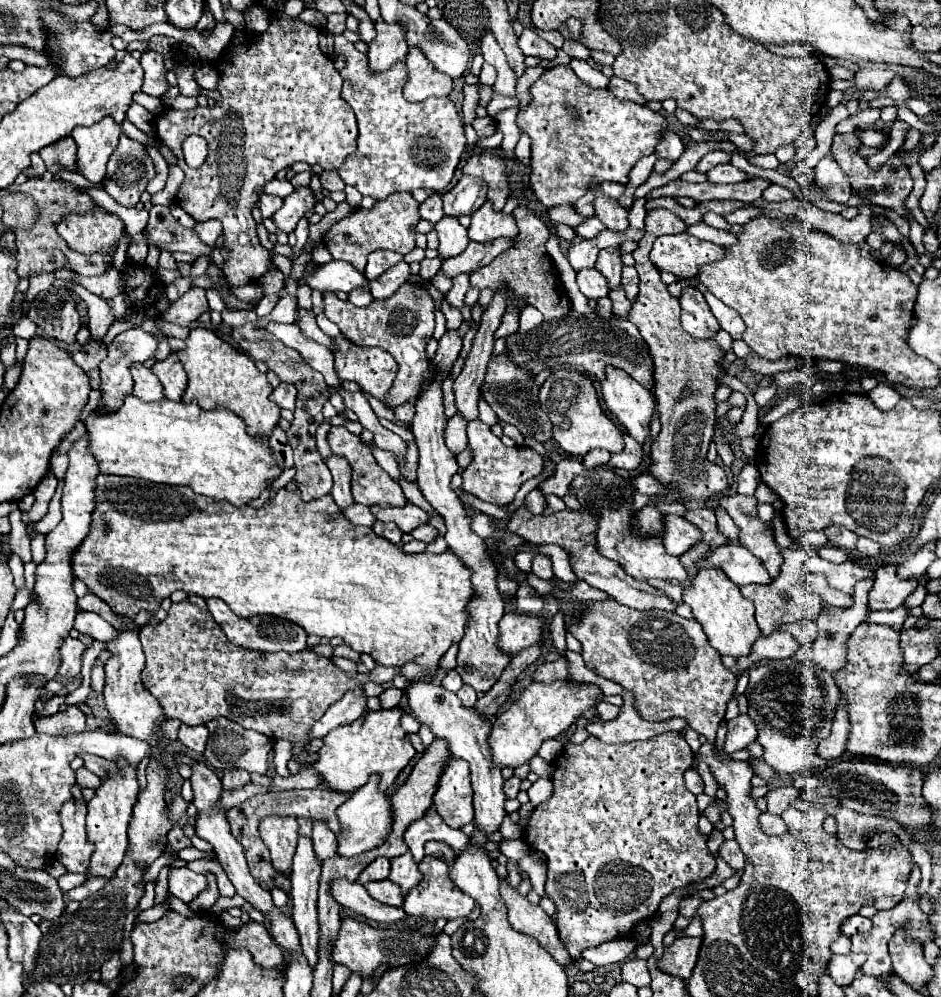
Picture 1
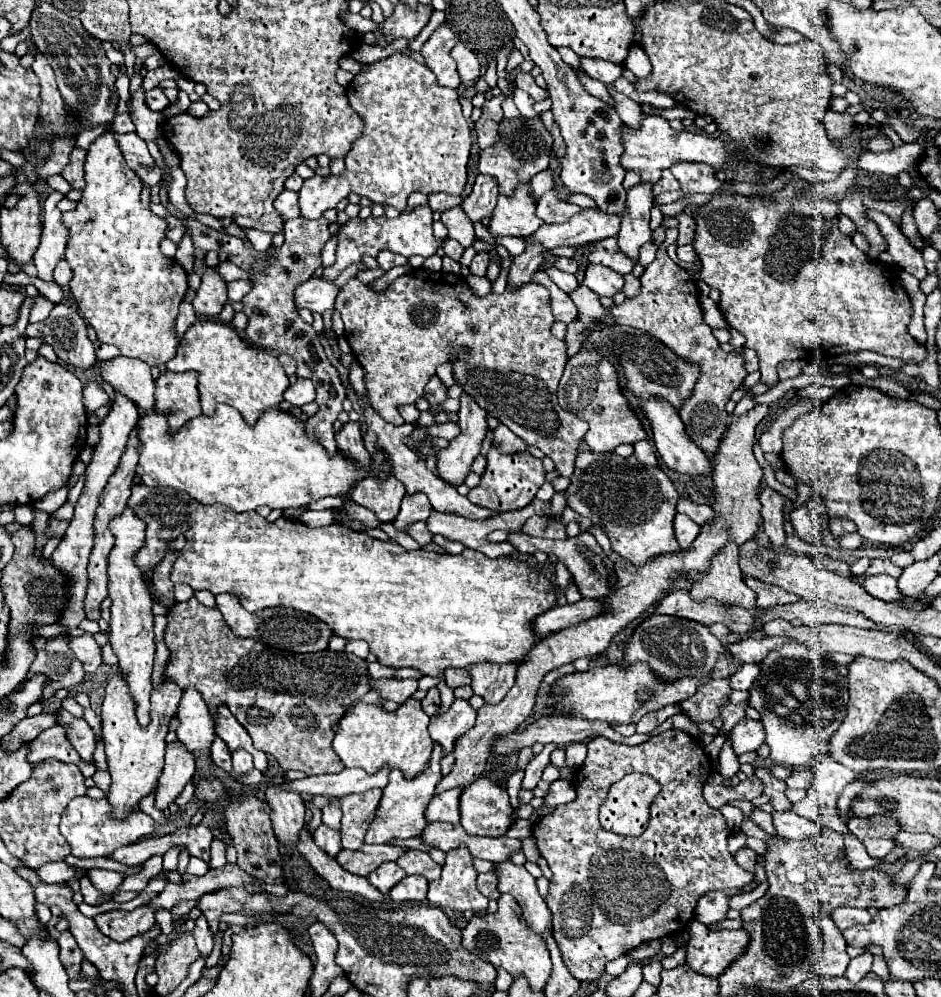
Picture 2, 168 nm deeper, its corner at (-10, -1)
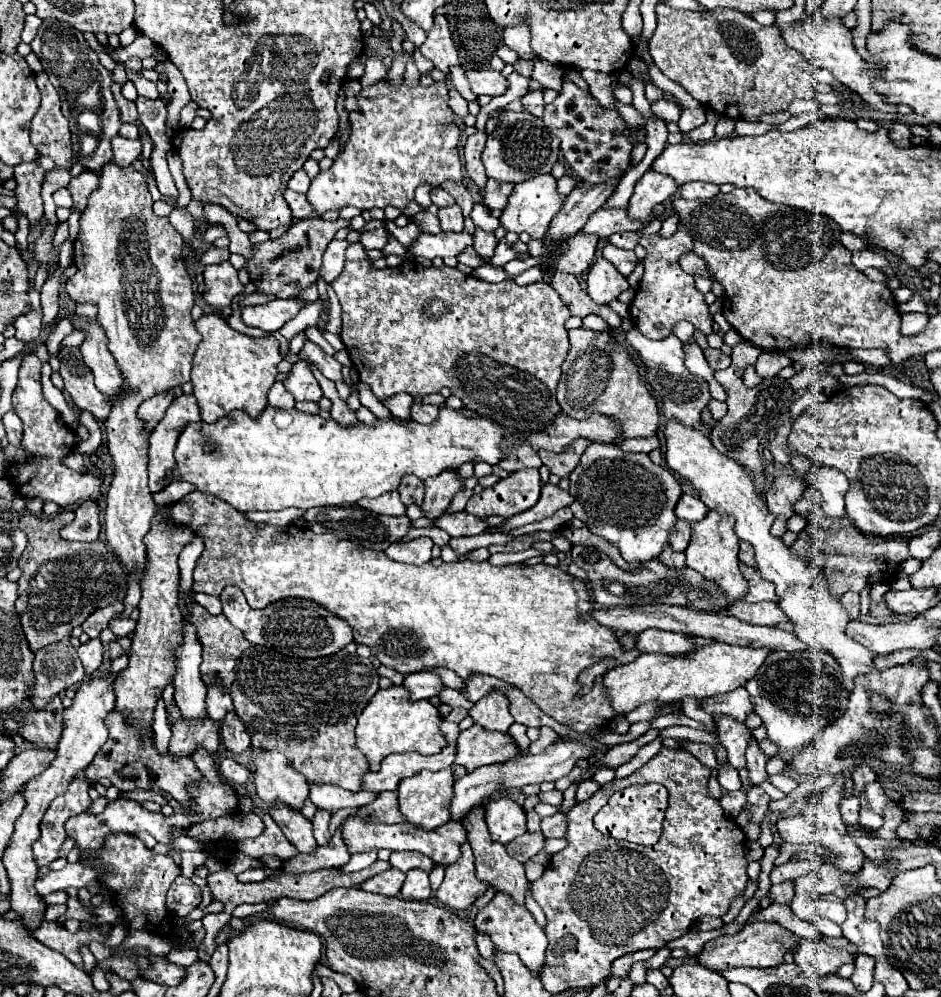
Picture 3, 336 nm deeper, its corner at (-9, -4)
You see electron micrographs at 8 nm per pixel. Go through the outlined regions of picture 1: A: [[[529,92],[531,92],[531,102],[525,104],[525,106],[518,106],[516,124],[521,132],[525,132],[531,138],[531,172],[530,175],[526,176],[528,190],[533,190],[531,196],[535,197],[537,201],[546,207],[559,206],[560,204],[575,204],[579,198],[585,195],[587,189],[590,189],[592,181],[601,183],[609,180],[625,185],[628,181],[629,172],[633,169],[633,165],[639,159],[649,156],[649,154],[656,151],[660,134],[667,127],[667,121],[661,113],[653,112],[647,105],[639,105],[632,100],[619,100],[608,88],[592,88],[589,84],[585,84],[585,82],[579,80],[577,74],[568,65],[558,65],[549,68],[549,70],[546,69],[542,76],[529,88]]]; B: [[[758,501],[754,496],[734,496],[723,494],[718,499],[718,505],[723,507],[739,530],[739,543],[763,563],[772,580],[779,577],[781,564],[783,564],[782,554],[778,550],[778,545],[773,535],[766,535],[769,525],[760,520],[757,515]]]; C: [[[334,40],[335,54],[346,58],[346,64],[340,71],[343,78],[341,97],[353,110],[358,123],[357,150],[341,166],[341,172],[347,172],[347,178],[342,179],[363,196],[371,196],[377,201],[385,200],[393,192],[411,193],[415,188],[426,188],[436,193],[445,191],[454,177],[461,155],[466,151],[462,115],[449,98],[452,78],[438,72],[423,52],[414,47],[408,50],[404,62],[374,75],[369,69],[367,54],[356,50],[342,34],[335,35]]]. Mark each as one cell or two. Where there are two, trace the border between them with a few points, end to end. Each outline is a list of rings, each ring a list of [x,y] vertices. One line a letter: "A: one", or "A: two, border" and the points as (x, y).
A: one
B: one
C: two, border (404, 62), (406, 75), (402, 94), (409, 101), (420, 102), (431, 96), (448, 96)

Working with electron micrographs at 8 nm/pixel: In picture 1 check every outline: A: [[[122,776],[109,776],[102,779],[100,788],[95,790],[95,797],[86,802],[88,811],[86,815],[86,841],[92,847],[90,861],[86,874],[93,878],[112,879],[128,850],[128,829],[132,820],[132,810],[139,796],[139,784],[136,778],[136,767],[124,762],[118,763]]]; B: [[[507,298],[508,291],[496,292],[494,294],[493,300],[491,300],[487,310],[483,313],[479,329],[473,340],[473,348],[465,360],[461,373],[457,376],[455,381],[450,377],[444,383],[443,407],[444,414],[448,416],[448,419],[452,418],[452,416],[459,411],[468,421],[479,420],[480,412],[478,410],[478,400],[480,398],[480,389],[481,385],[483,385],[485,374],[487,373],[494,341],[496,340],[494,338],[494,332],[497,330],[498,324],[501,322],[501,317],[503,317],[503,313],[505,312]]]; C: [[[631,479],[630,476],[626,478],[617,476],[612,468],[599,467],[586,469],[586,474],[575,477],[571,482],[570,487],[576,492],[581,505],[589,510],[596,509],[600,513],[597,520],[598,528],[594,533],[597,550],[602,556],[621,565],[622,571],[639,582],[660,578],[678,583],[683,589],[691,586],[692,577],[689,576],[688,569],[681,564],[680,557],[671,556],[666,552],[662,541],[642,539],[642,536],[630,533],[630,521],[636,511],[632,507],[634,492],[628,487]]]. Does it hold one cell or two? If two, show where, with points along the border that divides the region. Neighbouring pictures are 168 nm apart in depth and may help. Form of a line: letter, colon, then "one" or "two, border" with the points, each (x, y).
A: one
B: two, border (454, 381), (452, 384), (454, 406), (458, 410)
C: one

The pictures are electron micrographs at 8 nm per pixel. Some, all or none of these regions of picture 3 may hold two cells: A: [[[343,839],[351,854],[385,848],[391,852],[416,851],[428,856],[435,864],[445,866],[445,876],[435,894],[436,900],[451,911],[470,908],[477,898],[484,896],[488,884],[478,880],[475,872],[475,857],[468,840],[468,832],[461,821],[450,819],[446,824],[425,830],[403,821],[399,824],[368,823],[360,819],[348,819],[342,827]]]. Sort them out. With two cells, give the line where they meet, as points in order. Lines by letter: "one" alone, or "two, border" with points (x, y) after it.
A: two, border (466, 841), (459, 847), (460, 855), (457, 860), (445, 866)

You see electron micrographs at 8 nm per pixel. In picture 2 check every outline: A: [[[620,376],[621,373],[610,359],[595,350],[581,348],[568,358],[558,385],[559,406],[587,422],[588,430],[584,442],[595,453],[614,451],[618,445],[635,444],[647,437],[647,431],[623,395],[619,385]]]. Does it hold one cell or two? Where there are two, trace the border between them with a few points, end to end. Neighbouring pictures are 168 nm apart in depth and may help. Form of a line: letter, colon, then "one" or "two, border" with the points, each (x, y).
A: one

